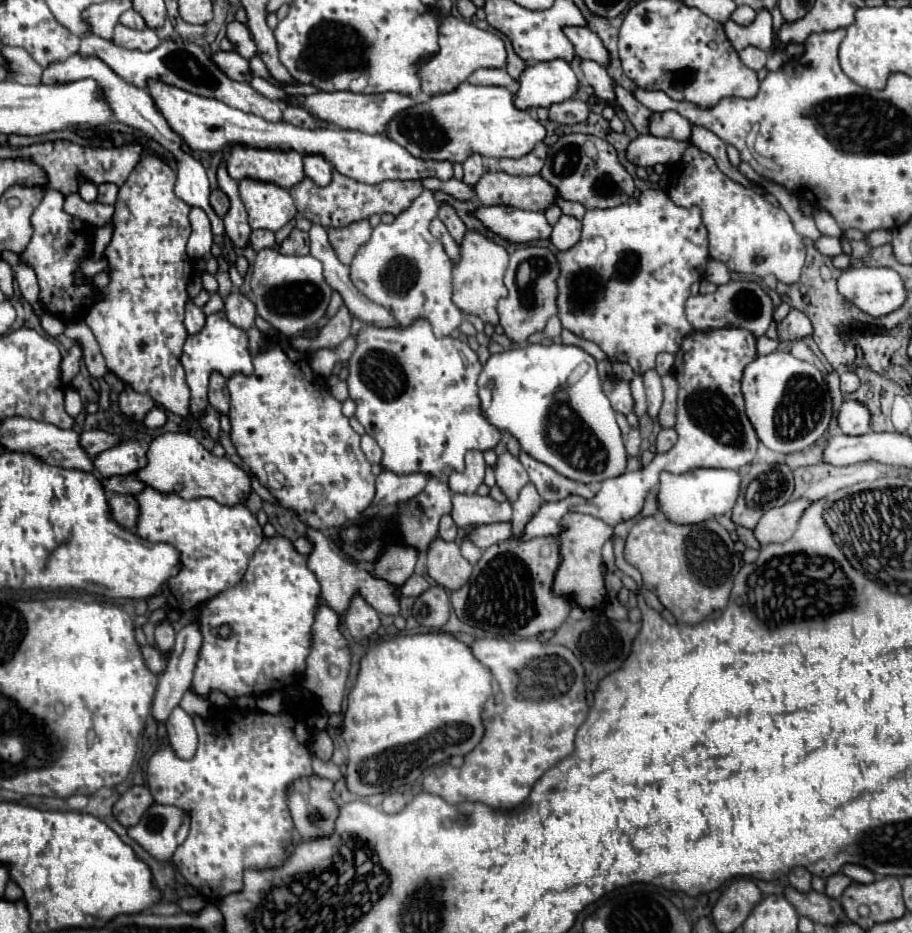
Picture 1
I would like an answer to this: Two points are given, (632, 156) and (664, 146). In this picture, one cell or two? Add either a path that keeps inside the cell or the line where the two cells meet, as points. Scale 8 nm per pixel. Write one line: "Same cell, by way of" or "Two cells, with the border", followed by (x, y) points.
Same cell, by way of (639, 147)

